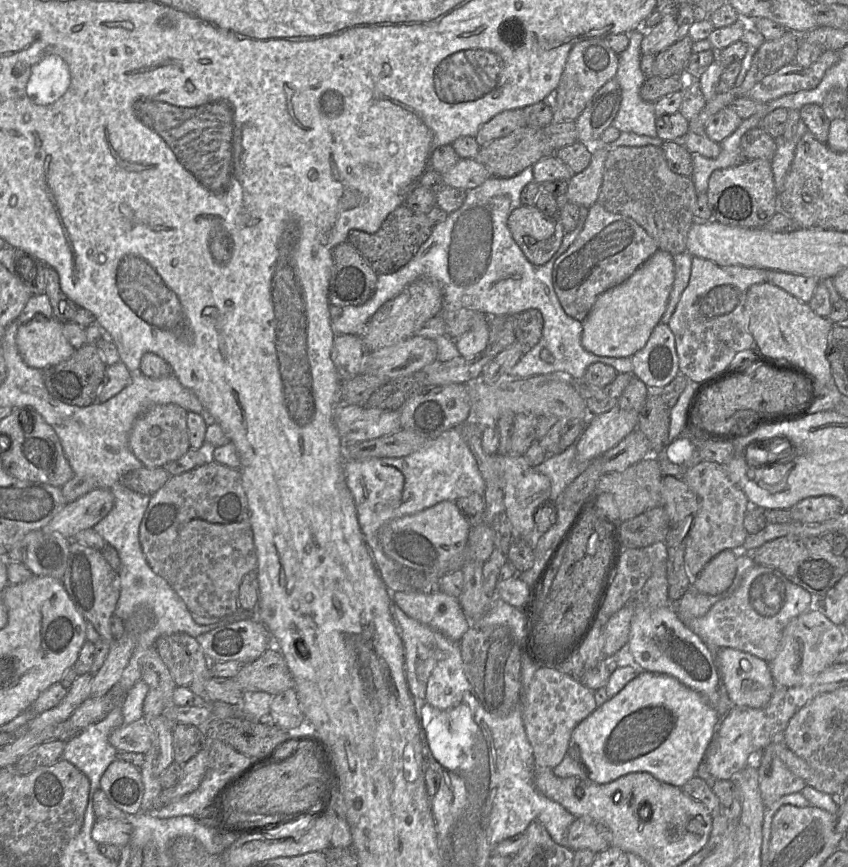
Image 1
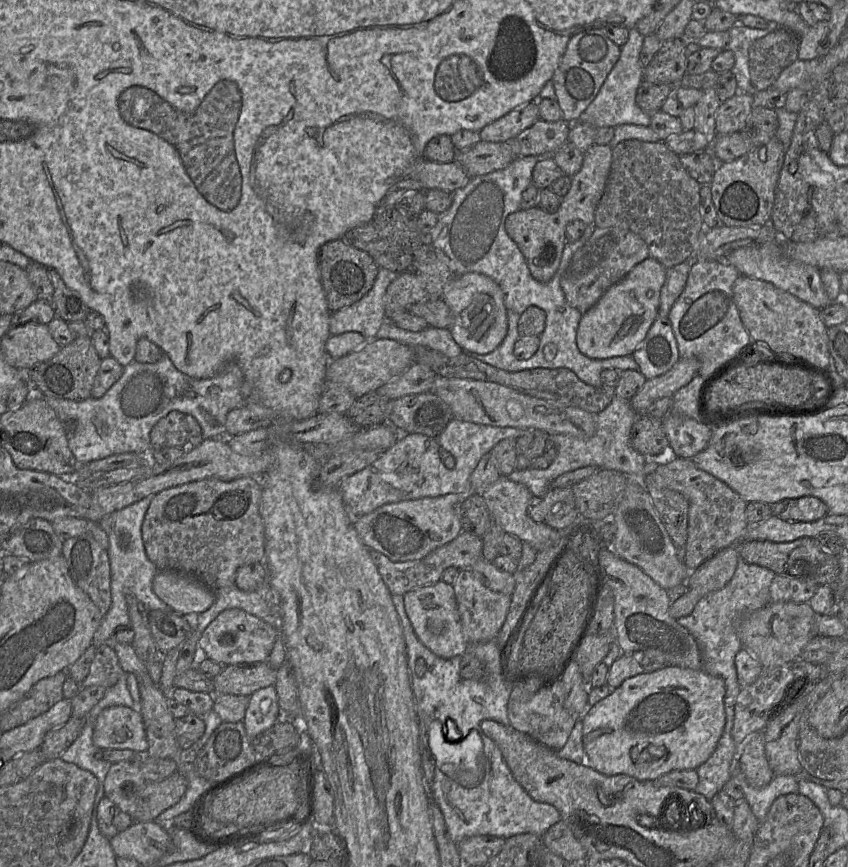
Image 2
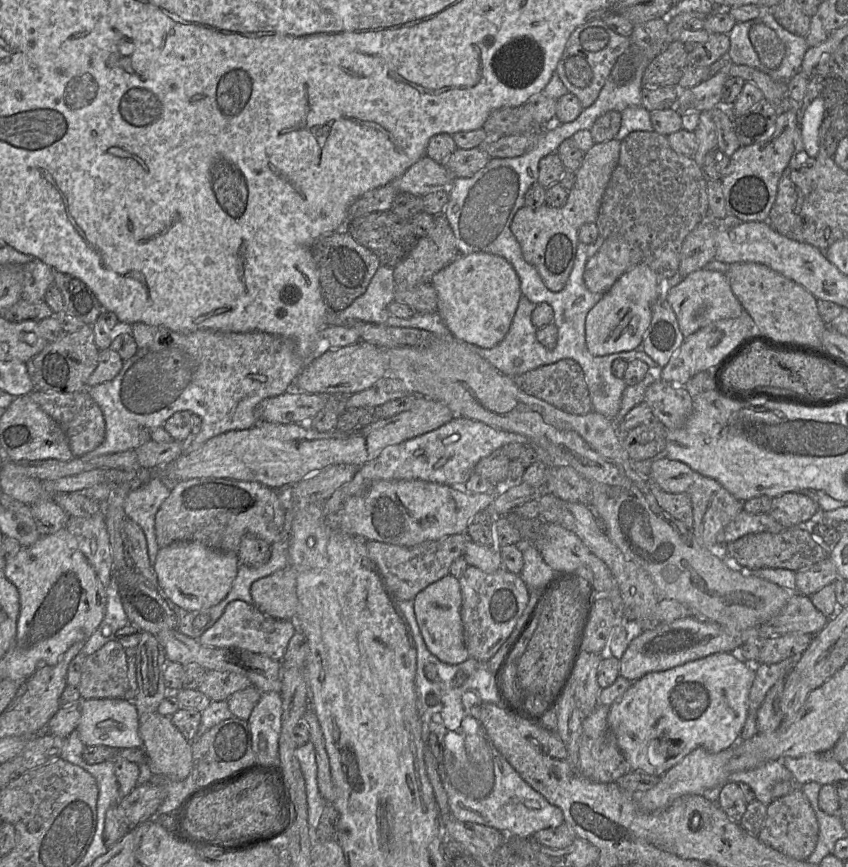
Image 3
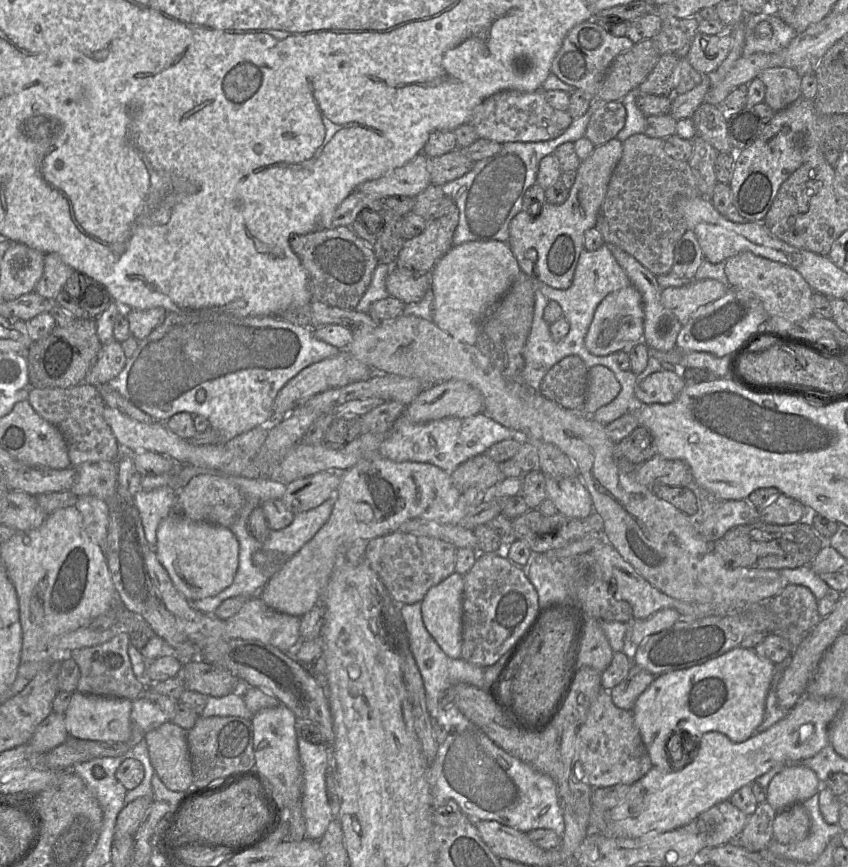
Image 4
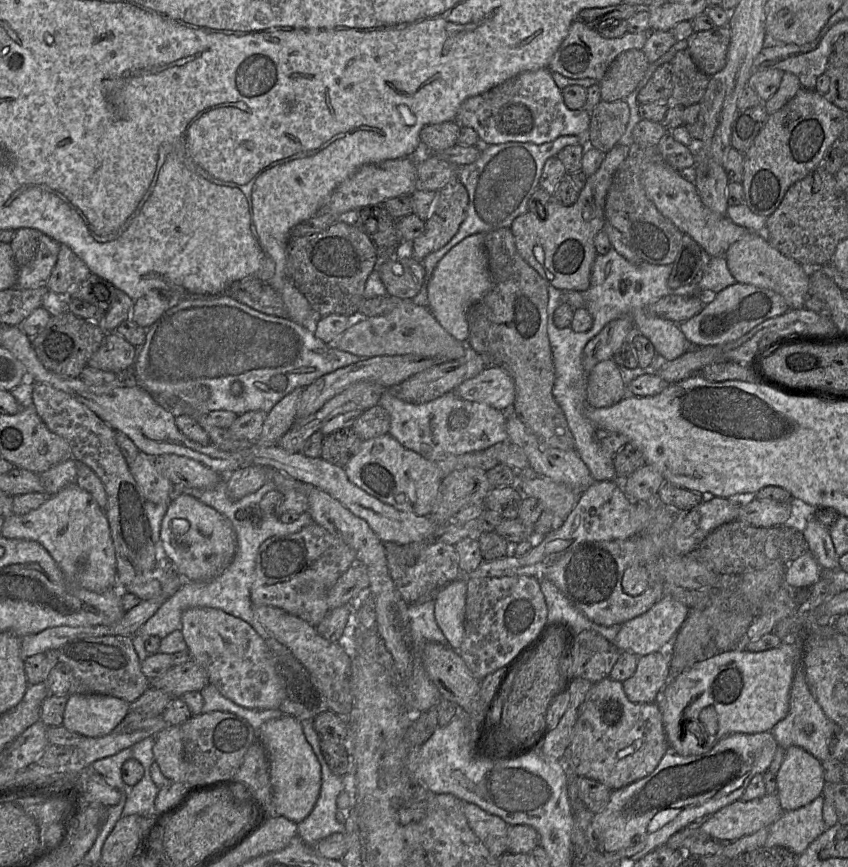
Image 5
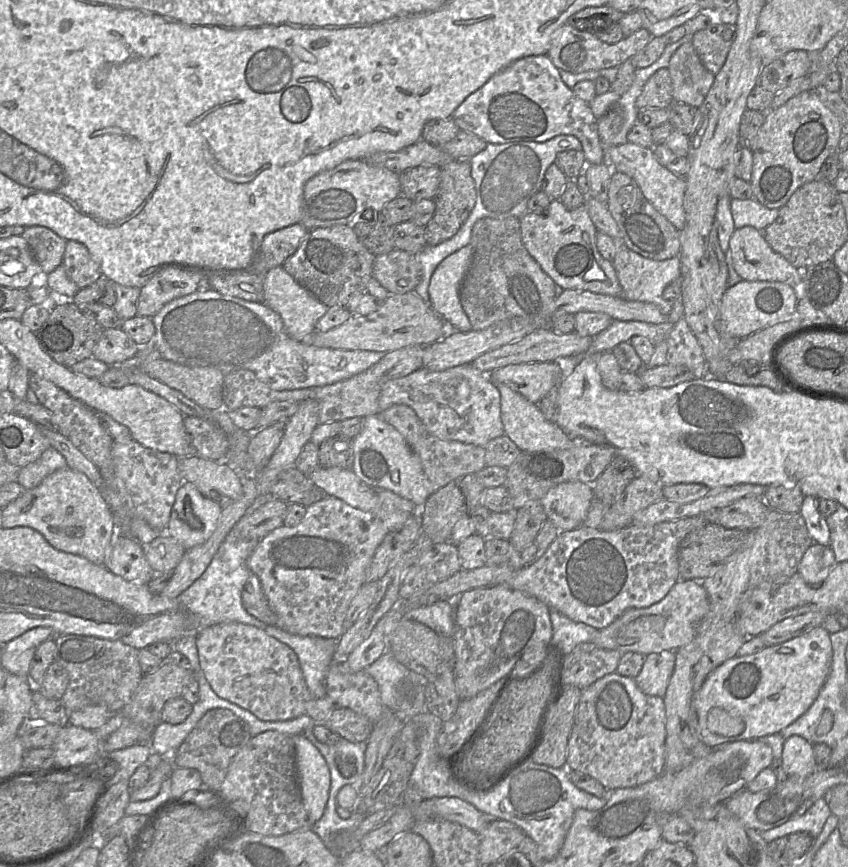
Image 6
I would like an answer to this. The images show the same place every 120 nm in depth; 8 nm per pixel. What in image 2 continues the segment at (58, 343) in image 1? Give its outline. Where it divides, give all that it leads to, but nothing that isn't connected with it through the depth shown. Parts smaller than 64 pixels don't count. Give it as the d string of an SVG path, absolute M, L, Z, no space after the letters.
M27 322L12 326L1 340L5 361L19 370L30 370L52 358L60 348L48 326L41 323Z

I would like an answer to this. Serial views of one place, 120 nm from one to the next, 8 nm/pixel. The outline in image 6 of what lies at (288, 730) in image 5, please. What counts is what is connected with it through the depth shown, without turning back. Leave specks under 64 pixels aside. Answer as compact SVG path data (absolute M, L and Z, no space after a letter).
M303 735L292 736L295 766L302 802L310 823L323 815L329 798L331 777L328 765L316 747Z

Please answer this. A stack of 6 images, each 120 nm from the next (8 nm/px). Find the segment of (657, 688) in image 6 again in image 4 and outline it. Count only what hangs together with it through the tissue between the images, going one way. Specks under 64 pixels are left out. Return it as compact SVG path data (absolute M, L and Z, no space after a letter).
M632 664L627 677L609 690L615 706L631 711L637 698L653 682L655 676L646 669Z

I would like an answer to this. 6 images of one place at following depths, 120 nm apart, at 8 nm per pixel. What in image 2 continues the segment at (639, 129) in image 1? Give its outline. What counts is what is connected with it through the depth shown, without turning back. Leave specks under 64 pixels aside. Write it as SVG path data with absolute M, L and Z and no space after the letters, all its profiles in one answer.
M636 27L629 29L629 38L621 47L618 61L606 77L594 100L579 115L576 122L589 123L596 128L605 126L615 128L622 124L650 126L651 114L642 110L636 103L638 87L644 81L644 67L640 59L644 37Z

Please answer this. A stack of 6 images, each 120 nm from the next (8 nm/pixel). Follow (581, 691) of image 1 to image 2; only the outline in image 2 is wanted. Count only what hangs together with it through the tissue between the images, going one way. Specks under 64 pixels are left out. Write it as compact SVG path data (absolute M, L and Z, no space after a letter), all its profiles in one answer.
M525 682L514 684L508 702L508 717L510 725L547 748L558 752L562 749L577 722L565 707L565 690L563 682L541 687L536 693L525 692Z

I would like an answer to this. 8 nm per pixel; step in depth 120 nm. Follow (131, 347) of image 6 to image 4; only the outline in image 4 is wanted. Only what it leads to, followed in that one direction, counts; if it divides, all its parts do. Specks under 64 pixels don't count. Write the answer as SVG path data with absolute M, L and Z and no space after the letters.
M114 339L101 346L98 356L88 370L85 382L101 385L115 378L126 365L127 358L121 344Z

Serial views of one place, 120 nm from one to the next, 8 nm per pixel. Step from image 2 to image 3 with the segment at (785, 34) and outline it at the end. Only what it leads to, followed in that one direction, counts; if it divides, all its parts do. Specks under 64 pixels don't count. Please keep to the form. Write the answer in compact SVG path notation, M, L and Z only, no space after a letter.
M763 23L755 24L750 28L749 38L766 69L773 70L780 66L786 49L772 28Z

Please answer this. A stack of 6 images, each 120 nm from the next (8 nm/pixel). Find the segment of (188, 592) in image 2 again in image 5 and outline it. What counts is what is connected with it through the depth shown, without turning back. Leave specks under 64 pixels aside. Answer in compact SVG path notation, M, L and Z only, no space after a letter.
M176 493L161 522L164 551L185 581L205 581L221 574L233 560L237 539L228 518L197 498Z

